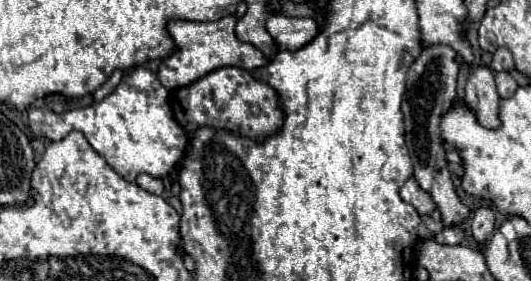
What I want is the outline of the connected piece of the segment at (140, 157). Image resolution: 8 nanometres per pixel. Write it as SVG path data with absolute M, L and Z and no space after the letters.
M132 67L124 73L122 83L100 103L66 113L54 113L32 107L28 111L30 131L46 141L60 141L70 131L82 131L88 143L104 155L104 159L126 181L134 181L140 173L164 179L184 157L188 147L186 131L176 123L170 111L170 93L158 77L146 67Z

